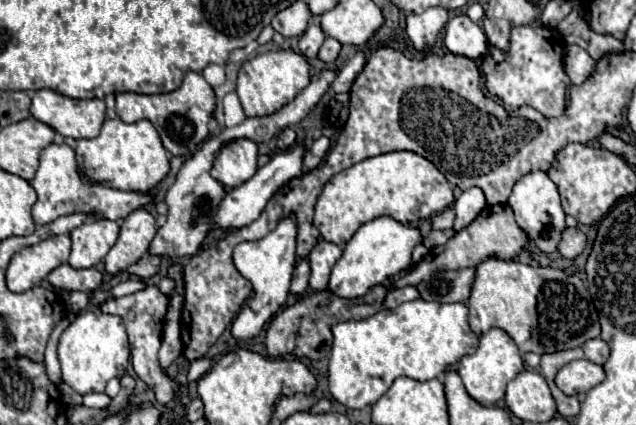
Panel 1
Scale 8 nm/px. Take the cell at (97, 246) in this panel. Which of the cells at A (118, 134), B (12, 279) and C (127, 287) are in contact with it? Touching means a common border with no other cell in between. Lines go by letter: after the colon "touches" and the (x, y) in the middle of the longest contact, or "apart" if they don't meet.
A: apart
B: touches (70, 248)
C: apart

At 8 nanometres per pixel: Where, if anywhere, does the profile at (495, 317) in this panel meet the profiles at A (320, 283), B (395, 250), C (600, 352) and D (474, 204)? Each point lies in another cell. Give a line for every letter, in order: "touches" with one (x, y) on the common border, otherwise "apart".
A: apart
B: apart
C: touches (590, 339)
D: apart

